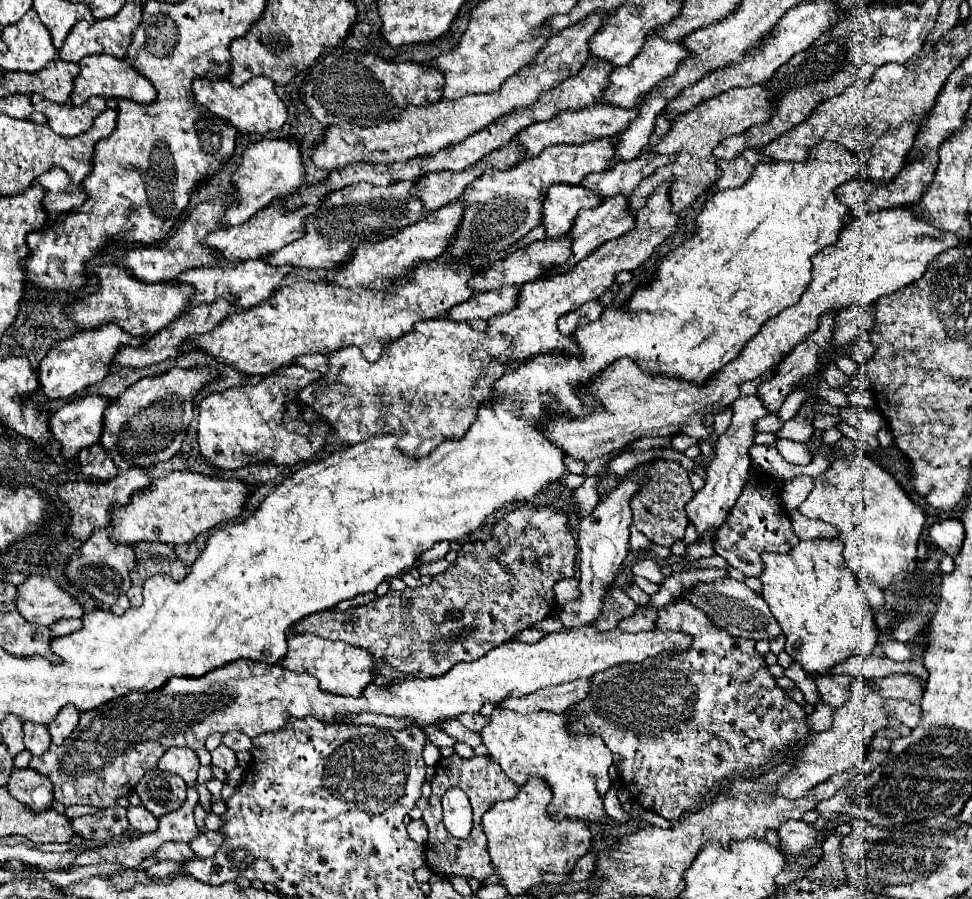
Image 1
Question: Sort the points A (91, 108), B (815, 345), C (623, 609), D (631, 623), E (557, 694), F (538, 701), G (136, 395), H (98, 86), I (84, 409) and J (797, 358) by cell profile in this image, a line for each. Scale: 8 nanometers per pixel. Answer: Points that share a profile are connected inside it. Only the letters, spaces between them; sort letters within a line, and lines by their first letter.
A
B J
C
D
E F
G
H
I

